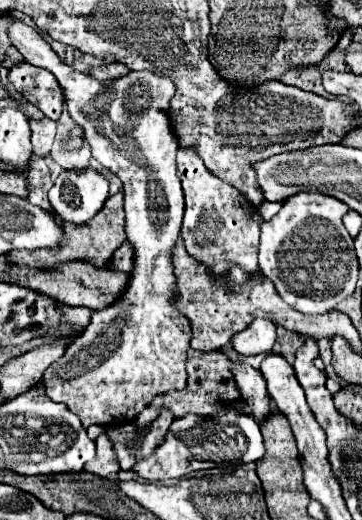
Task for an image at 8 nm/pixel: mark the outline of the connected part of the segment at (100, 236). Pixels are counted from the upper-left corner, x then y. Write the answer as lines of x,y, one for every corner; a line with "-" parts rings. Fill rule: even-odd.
117,193
113,197
107,199
107,203
103,205
103,209
99,211
99,215
91,217
89,221
75,225
71,221
63,221
59,215
53,215
53,219
63,227
63,247
59,249
37,249
31,251
33,263
37,269
43,271
53,271
53,267
65,263
65,261
87,261
97,269
111,269
109,261
111,255
115,253
115,249
125,241
125,213
124,213
124,195
-
85,225
89,229
85,229

